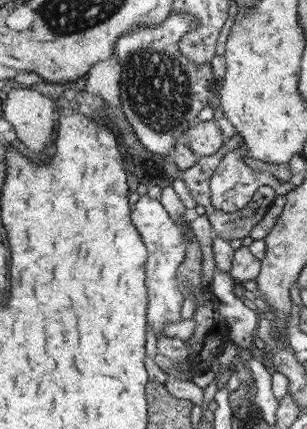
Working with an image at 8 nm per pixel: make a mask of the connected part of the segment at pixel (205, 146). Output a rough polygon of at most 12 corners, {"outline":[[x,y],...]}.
{"outline":[[197,121],[183,133],[195,155],[217,153],[225,137],[217,121]]}

